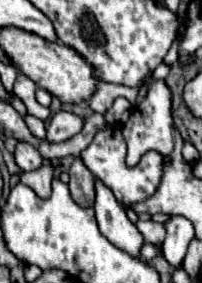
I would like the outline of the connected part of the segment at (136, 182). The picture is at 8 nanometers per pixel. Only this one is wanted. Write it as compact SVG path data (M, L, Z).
M120 129L98 131L96 137L92 139L92 143L80 153L82 163L96 175L96 179L100 179L114 193L114 197L122 205L130 207L132 203L148 199L158 189L158 183L160 183L160 177L162 177L162 169L164 169L164 159L162 159L160 153L150 151L150 153L146 153L140 159L140 163L136 167L130 169L130 167L126 167L124 157L126 157L126 143L124 143L124 137L122 137Z

